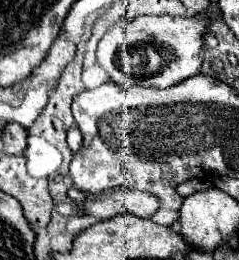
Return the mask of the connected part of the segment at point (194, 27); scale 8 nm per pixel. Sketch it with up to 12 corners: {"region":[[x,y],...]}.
{"region":[[199,17],[115,23],[97,47],[109,81],[173,87],[199,73]]}

